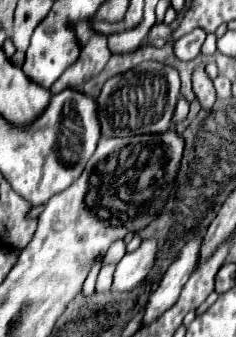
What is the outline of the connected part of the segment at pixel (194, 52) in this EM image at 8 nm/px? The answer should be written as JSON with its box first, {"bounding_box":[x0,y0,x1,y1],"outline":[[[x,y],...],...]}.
{"bounding_box":[174,32,206,60],"outline":[[[190,32],[182,36],[174,44],[174,56],[178,60],[194,60],[200,54],[200,46],[204,44],[204,38],[206,38],[206,32]]]}

